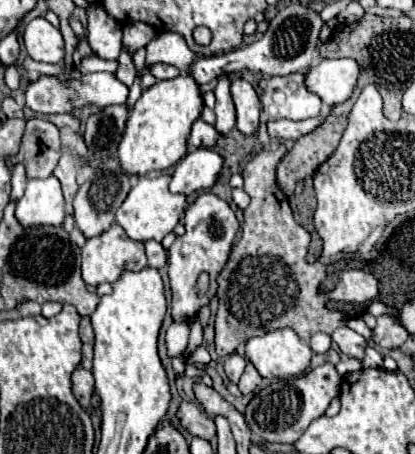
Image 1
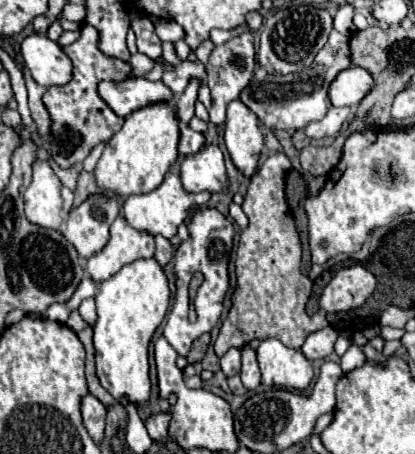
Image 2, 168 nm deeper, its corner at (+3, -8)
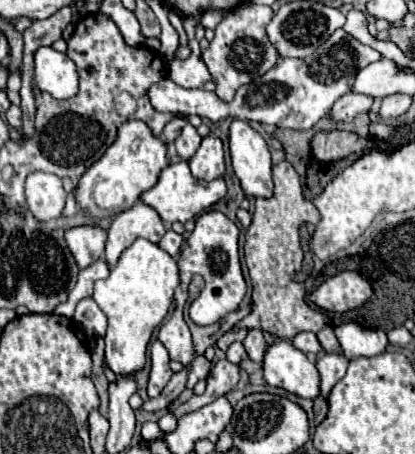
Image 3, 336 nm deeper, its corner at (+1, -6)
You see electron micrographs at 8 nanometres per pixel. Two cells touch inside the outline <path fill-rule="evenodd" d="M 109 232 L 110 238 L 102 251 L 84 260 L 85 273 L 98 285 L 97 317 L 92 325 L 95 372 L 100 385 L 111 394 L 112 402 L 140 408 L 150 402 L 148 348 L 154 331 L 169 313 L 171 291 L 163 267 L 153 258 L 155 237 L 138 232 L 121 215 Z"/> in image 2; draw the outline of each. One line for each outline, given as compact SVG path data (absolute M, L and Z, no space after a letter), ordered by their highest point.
M121 215L111 224L109 232L110 238L102 251L84 260L85 273L97 285L112 278L126 264L153 258L155 253L155 237L138 232Z
M148 258L136 260L126 264L116 275L98 285L95 297L97 317L93 327L93 346L95 348L95 372L100 385L111 394L112 402L121 404L122 407L133 405L137 408L146 406L150 402L150 376L148 374L148 348L150 340L160 324L165 321L171 307L170 288L164 274L163 267L160 267L157 260Z

